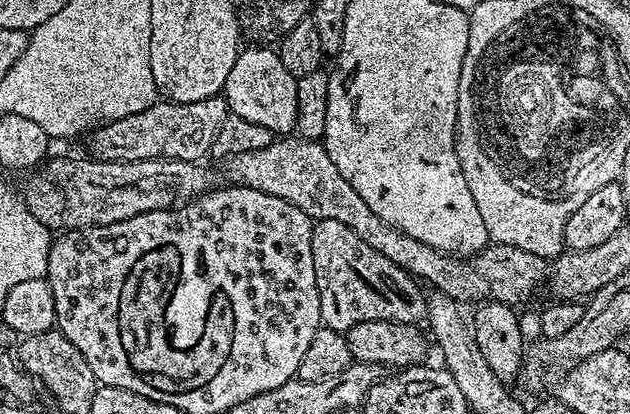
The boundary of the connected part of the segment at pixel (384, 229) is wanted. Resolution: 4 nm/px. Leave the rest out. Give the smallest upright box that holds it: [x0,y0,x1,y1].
[224,138,551,306]

